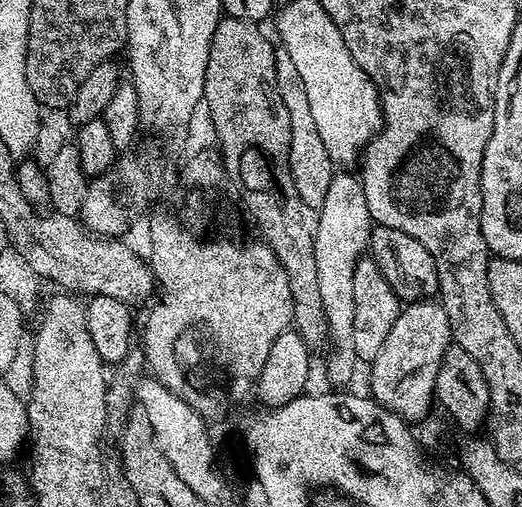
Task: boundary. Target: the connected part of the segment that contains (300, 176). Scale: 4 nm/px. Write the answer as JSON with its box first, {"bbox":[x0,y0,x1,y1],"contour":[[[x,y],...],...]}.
{"bbox":[276,47,334,210],"contour":[[[282,47],[276,48],[276,81],[278,94],[290,110],[290,174],[294,174],[294,186],[298,189],[298,198],[302,198],[305,209],[319,210],[326,200],[326,189],[334,175],[334,165],[326,146],[322,146],[322,137],[314,126],[314,117],[310,114],[310,101],[306,99],[306,86],[302,86],[302,77],[290,54]]]}

